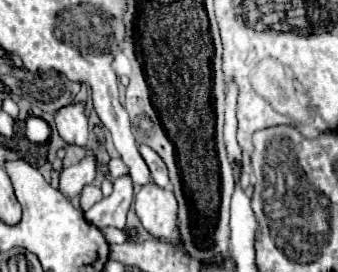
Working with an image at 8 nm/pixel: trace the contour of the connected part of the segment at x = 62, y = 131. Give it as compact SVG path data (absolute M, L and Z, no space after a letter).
M73 103L57 111L55 115L57 131L61 139L69 145L85 147L89 141L89 125L85 117L85 103Z

